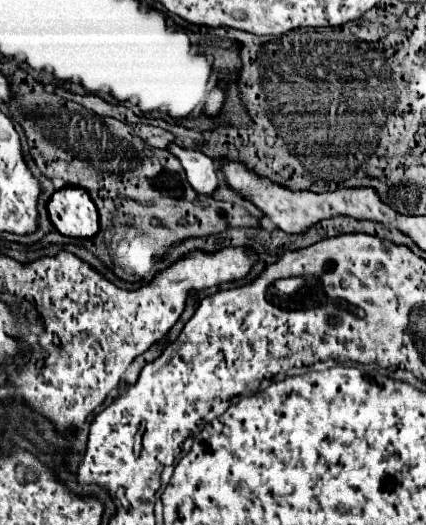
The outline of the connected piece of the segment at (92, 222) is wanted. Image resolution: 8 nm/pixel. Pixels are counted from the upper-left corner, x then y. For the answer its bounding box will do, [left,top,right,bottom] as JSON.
[48,185,98,237]

